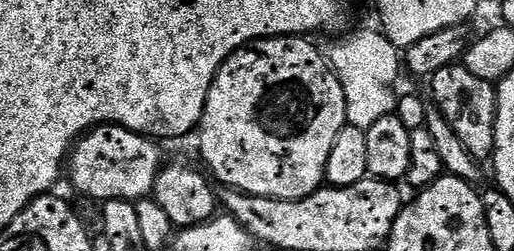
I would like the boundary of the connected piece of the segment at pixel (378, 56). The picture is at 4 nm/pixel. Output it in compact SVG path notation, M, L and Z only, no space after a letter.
M359 29L325 49L330 67L345 91L347 124L365 130L373 127L377 119L385 119L394 114L397 100L395 84L399 81L399 69L401 73L400 50L389 43L382 31L372 29Z

